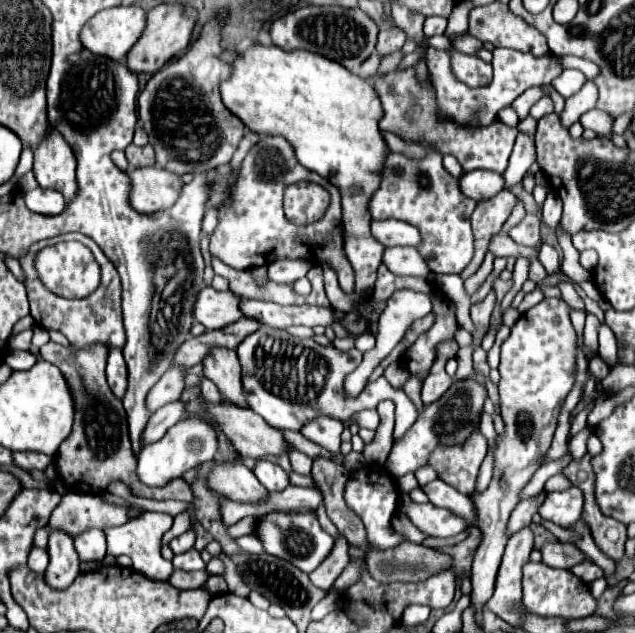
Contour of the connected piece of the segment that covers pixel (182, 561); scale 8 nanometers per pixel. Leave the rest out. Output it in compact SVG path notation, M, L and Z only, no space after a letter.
M189 549L187 553L175 555L173 557L173 565L183 569L183 571L203 571L205 569L205 563L199 557L199 551L195 551L195 549Z

